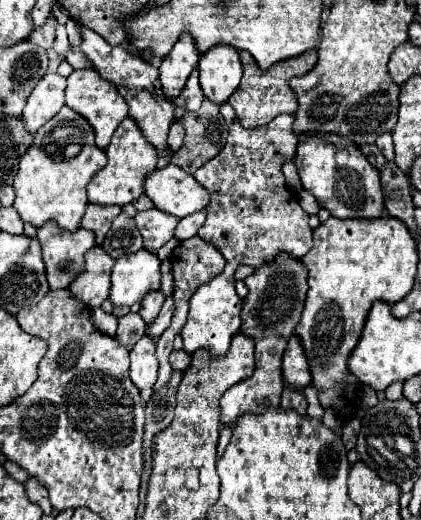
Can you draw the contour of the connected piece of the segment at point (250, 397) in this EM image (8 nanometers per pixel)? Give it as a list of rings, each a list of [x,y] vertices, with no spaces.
[[[278,256],[270,266],[258,268],[250,278],[246,278],[248,286],[248,296],[244,298],[242,306],[242,320],[244,324],[240,326],[240,332],[246,336],[254,338],[256,342],[256,368],[254,374],[248,380],[242,380],[228,388],[224,396],[220,398],[220,420],[224,426],[236,426],[238,418],[244,414],[262,414],[270,408],[280,406],[280,394],[284,390],[282,382],[282,354],[284,348],[294,334],[296,324],[300,322],[304,298],[308,292],[308,270],[304,268],[302,262],[292,260],[290,256]]]

